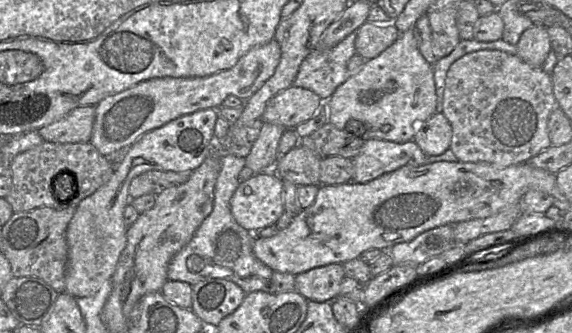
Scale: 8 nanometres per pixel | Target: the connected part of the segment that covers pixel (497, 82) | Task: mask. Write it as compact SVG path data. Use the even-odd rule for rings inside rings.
M478 50L454 61L447 72L443 111L452 127L450 149L460 162L486 162L501 167L526 163L552 144L548 119L556 99L551 77L542 67L524 62L518 55L500 50Z

